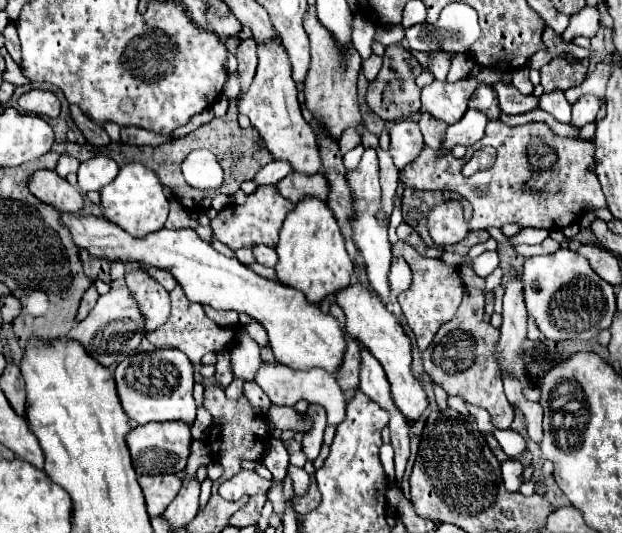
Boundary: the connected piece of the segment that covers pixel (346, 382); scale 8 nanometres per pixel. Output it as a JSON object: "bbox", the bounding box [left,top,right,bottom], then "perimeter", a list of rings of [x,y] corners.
{"bbox":[337,338,361,390],"perimeter":[[[349,338],[343,366],[337,372],[337,382],[343,390],[357,390],[359,388],[359,368],[361,368],[359,344]]]}

